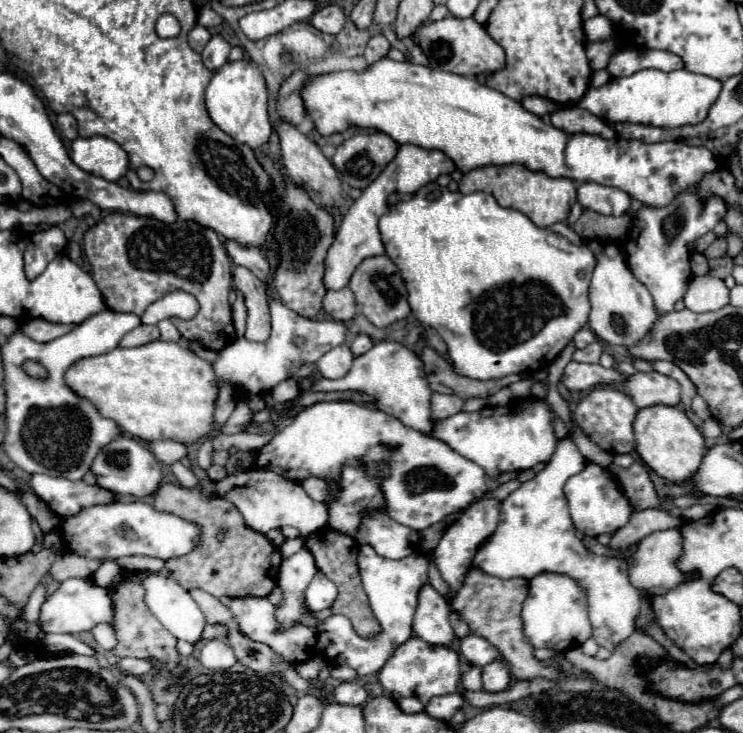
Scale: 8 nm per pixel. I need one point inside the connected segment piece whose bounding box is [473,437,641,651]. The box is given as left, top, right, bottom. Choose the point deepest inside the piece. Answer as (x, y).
(535, 534)

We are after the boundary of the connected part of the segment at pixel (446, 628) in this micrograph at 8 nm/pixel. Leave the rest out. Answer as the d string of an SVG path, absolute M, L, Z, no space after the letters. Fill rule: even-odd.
M425 583L419 591L419 603L413 621L415 635L431 645L449 647L451 641L455 639L449 615L451 615L449 601L443 595L439 595L429 583Z

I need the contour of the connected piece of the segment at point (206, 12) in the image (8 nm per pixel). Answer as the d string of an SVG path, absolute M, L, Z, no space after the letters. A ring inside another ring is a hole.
M205 6L198 11L197 23L207 29L214 28L222 23L222 18L209 6Z

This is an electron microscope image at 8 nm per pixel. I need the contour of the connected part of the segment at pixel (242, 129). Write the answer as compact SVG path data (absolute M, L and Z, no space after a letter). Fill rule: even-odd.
M233 61L223 65L207 87L205 103L213 123L235 141L249 145L253 151L269 141L273 127L267 115L267 87L263 75L249 61Z

